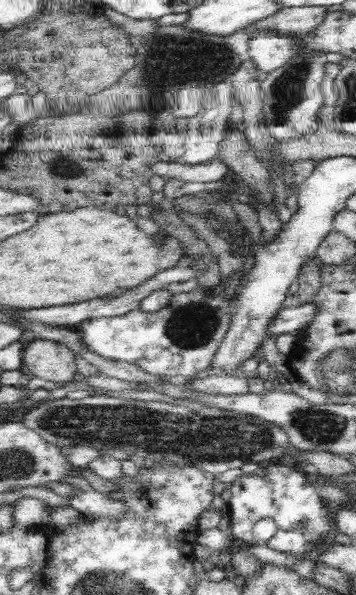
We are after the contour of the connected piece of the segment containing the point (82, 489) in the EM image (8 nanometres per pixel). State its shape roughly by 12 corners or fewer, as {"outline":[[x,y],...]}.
{"outline":[[80,474],[63,484],[77,489],[67,497],[68,508],[83,515],[117,518],[125,503],[97,492]]}

